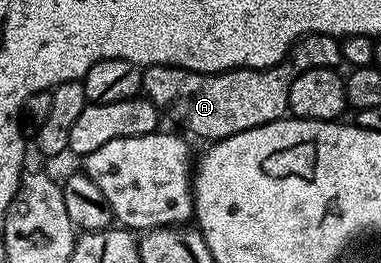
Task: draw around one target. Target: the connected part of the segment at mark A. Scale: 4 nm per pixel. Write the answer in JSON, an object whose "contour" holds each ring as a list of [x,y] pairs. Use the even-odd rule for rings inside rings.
{"contour":[[[307,34],[289,48],[288,54],[279,64],[267,66],[265,70],[223,70],[220,74],[199,74],[193,70],[179,70],[177,66],[149,66],[142,74],[142,94],[160,109],[161,115],[168,117],[169,114],[178,125],[185,126],[189,135],[197,134],[207,140],[219,140],[285,117],[289,113],[288,97],[294,79],[302,76],[302,72],[310,72],[310,68],[336,68],[341,62],[340,42],[333,35]]]}

